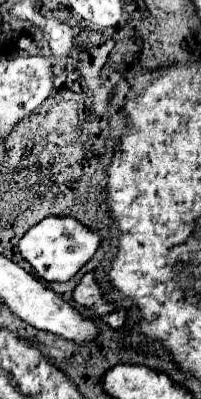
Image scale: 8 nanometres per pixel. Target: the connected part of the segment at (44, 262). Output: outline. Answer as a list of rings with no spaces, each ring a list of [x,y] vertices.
[[[47,217],[19,241],[19,253],[45,281],[69,281],[97,251],[101,237],[71,217]]]

